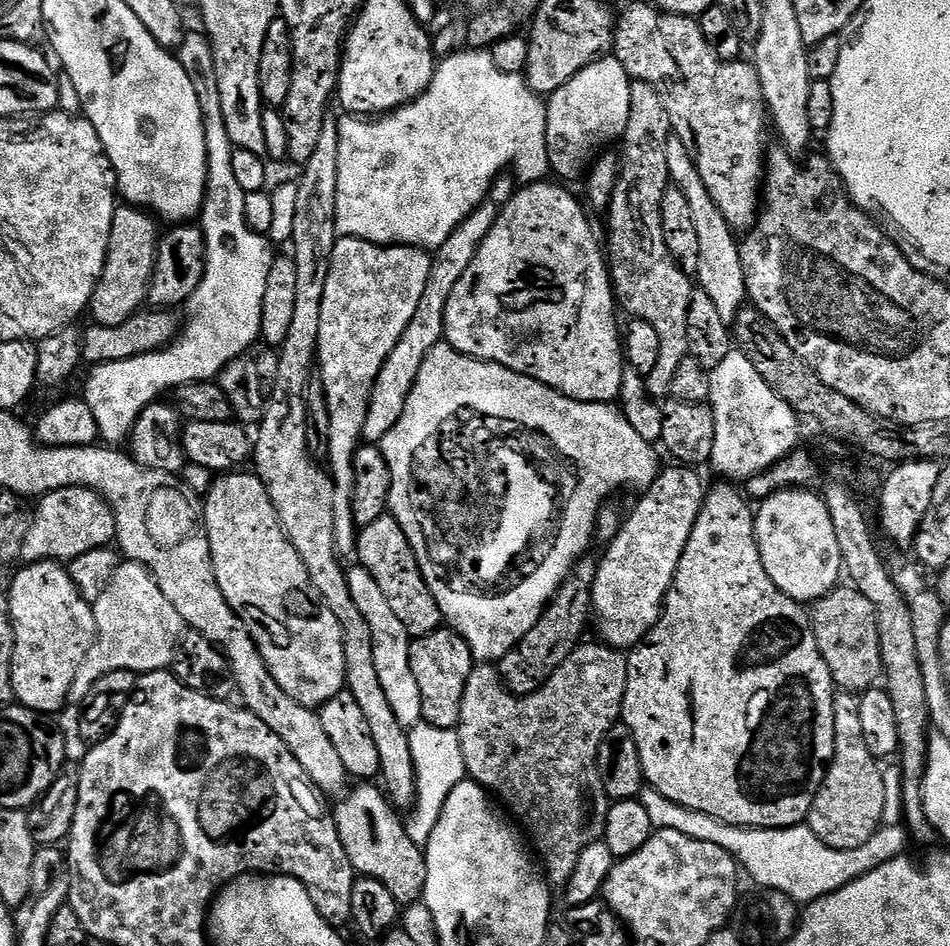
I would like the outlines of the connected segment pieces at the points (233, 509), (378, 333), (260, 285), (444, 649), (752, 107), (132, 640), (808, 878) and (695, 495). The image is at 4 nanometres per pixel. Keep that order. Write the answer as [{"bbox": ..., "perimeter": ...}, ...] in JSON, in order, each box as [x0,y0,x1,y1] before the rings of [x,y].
[{"bbox":[203,470,345,710],"perimeter":[[[237,470],[213,479],[211,488],[203,497],[204,521],[210,538],[214,574],[226,602],[230,602],[246,630],[250,630],[250,638],[254,638],[274,682],[278,682],[278,686],[282,686],[282,690],[286,690],[286,694],[290,694],[294,702],[316,710],[330,698],[345,691],[344,631],[338,618],[334,618],[330,606],[326,606],[322,594],[314,590],[314,582],[310,582],[310,574],[306,574],[306,566],[302,566],[298,550],[290,546],[278,522],[266,486],[259,476],[247,476],[246,473],[247,471]]]},{"bbox":[318,236,433,557],"perimeter":[[[353,236],[337,239],[330,258],[330,274],[326,274],[326,294],[322,294],[322,323],[318,329],[318,379],[324,383],[326,406],[330,410],[330,438],[327,463],[332,464],[330,475],[334,486],[334,542],[341,557],[355,553],[358,529],[352,513],[352,495],[356,485],[356,451],[362,447],[366,414],[372,391],[384,363],[390,358],[394,346],[406,334],[426,282],[430,278],[433,257],[423,248],[410,248],[406,244],[371,244]]]},{"bbox":[82,31,274,442],"perimeter":[[[189,31],[185,35],[184,40],[178,49],[178,59],[180,65],[186,70],[186,74],[190,74],[190,82],[194,82],[194,94],[198,94],[198,106],[202,106],[202,126],[206,134],[206,158],[208,159],[208,185],[206,186],[206,194],[204,195],[204,207],[198,217],[199,223],[204,230],[204,241],[206,242],[206,262],[204,263],[204,277],[202,282],[198,282],[198,290],[194,290],[194,294],[188,300],[186,311],[188,311],[188,321],[183,321],[182,331],[177,335],[176,339],[166,348],[159,348],[156,352],[144,353],[138,357],[132,357],[126,361],[112,361],[109,364],[97,364],[91,369],[88,381],[84,384],[84,392],[82,392],[82,399],[90,406],[90,412],[94,414],[94,422],[98,422],[98,430],[100,431],[99,439],[104,442],[112,436],[112,432],[124,432],[124,434],[131,433],[134,422],[138,418],[138,414],[142,414],[142,410],[146,410],[146,406],[157,403],[161,399],[160,396],[164,391],[175,390],[183,384],[198,383],[200,381],[215,381],[223,368],[236,356],[241,356],[248,348],[260,340],[260,327],[262,326],[262,298],[266,294],[266,278],[270,275],[270,266],[274,259],[274,251],[267,244],[265,237],[261,233],[256,232],[246,222],[246,198],[242,186],[238,186],[237,180],[234,178],[234,170],[231,164],[234,162],[234,154],[232,153],[232,143],[230,142],[230,134],[226,131],[226,121],[222,119],[222,98],[218,94],[218,78],[214,70],[214,54],[212,53],[212,46],[208,43],[207,35],[203,31],[197,32]]]},{"bbox":[410,630,474,729],"perimeter":[[[441,630],[425,636],[417,636],[410,643],[410,670],[418,681],[422,694],[423,723],[439,728],[455,729],[462,714],[462,694],[466,694],[466,682],[474,667],[472,651],[457,632]]]},{"bbox":[614,3,770,233],"perimeter":[[[651,3],[648,4],[632,4],[621,14],[621,16],[619,13],[618,19],[614,24],[614,58],[623,68],[626,69],[632,80],[646,82],[650,86],[654,86],[654,90],[660,93],[662,102],[666,106],[666,114],[670,114],[672,131],[686,146],[686,150],[692,156],[694,166],[698,166],[698,170],[702,174],[702,182],[706,182],[706,190],[710,190],[710,198],[714,198],[718,210],[722,210],[726,222],[731,224],[737,233],[747,233],[749,230],[755,229],[756,217],[762,208],[762,181],[766,171],[764,124],[766,128],[766,125],[770,120],[768,109],[764,102],[764,95],[762,94],[762,86],[760,85],[760,79],[758,78],[756,69],[751,63],[744,64],[745,61],[743,59],[720,60],[718,54],[714,54],[710,42],[706,42],[706,38],[702,38],[702,30],[700,29],[699,23],[697,23],[693,17],[672,16],[669,12],[662,12]]]},{"bbox":[68,562,186,706],"perimeter":[[[131,562],[120,563],[114,578],[110,578],[110,586],[106,586],[102,598],[92,605],[92,613],[96,619],[96,640],[78,666],[68,695],[69,701],[76,706],[84,703],[98,678],[114,670],[143,674],[167,669],[173,663],[180,637],[186,631],[184,620],[166,599],[166,594],[162,594],[152,573]]]},{"bbox":[638,787,910,902],"perimeter":[[[645,787],[638,797],[646,806],[646,814],[650,814],[650,822],[656,830],[678,830],[678,834],[686,834],[690,838],[698,838],[702,842],[714,842],[714,846],[722,846],[736,860],[737,865],[761,889],[773,888],[784,892],[798,902],[811,902],[826,894],[846,887],[859,876],[874,871],[879,864],[905,855],[904,847],[910,844],[910,833],[907,827],[881,827],[866,842],[866,846],[858,846],[858,850],[834,850],[826,846],[806,826],[794,828],[739,828],[721,820],[710,818],[701,812],[678,806],[670,802],[652,787]]]},{"bbox":[592,466,706,650],"perimeter":[[[692,466],[665,467],[656,478],[656,483],[643,493],[636,509],[627,513],[620,533],[607,545],[604,557],[599,557],[596,578],[592,587],[592,615],[594,628],[600,631],[599,639],[610,648],[631,650],[648,635],[649,630],[660,621],[668,598],[668,591],[678,570],[682,550],[690,542],[690,534],[696,525],[698,514],[704,505],[706,487],[697,469]]]}]

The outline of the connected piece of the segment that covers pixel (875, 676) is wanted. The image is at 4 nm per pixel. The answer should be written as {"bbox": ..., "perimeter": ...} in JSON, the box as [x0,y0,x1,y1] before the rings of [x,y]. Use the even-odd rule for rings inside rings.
{"bbox":[810,586,884,692],"perimeter":[[[837,586],[828,595],[822,597],[811,605],[810,619],[814,638],[818,642],[818,650],[826,662],[826,666],[832,675],[832,683],[841,692],[865,692],[867,688],[875,688],[881,683],[884,675],[884,663],[882,662],[882,646],[878,646],[878,622],[876,611],[866,598],[866,594],[859,592],[854,586]]]}

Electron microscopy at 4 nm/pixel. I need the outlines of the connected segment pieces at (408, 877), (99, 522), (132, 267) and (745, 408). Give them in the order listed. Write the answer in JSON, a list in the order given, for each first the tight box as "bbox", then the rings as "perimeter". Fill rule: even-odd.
[{"bbox":[334,782,426,905],"perimeter":[[[360,782],[355,786],[353,792],[345,791],[339,797],[340,805],[334,808],[338,838],[342,838],[352,869],[360,876],[382,882],[400,905],[417,903],[426,886],[424,848],[412,841],[401,813],[375,783]]]},{"bbox":[18,488,116,564],"perimeter":[[[63,488],[48,492],[39,497],[36,513],[24,532],[24,541],[19,541],[18,556],[24,564],[37,564],[43,560],[71,562],[78,554],[86,554],[86,550],[98,550],[109,547],[116,538],[116,523],[110,506],[98,493],[89,488]]]},{"bbox":[90,206,158,326],"perimeter":[[[135,206],[117,207],[110,222],[106,262],[90,305],[90,316],[92,312],[91,319],[95,323],[102,326],[121,326],[122,322],[141,311],[142,305],[148,299],[148,283],[156,261],[158,231],[156,232],[155,223],[157,221],[147,211]]]},{"bbox":[709,348,800,482],"perimeter":[[[733,348],[725,361],[710,370],[709,407],[715,416],[715,442],[709,465],[720,478],[734,482],[764,472],[799,447],[800,418],[774,390],[746,354]]]}]

